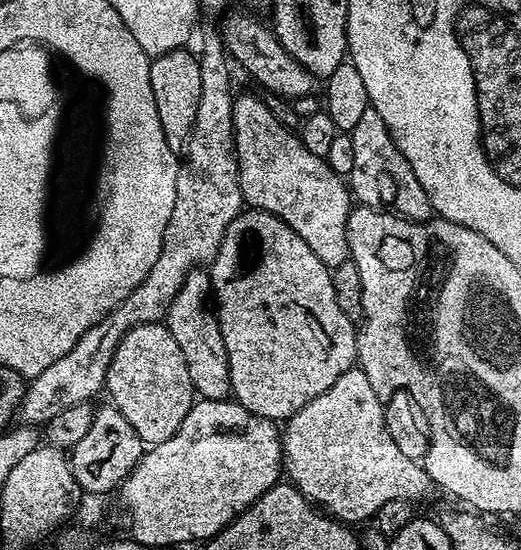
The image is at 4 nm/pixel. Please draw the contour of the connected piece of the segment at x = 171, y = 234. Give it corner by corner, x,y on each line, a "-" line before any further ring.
212,26
204,30
204,47
198,50
200,59
200,71
202,72
202,96
198,96
198,112
194,116
192,135
187,140
186,149
182,154
180,171
177,174
177,200
174,210
170,215
169,223
166,224
164,247
161,255
154,261
149,274
136,288
130,292
128,298
119,306
109,311
108,315
96,326
87,330
79,340
62,356
62,360
54,360
46,372
42,372
37,378
27,383
24,398
20,402
18,418
21,423
40,426
54,420
58,412
65,408
74,408
74,404
92,402
95,394
105,389
108,380
108,369
110,360
126,332
131,326
141,326
147,322
161,321
167,315
174,296
178,296
178,288
186,280
190,271
211,263
216,253
220,250
222,240
226,236
226,228
245,209
244,193
240,187
240,169
236,159
236,137
234,136
234,116
232,115
232,70
229,55
221,31

